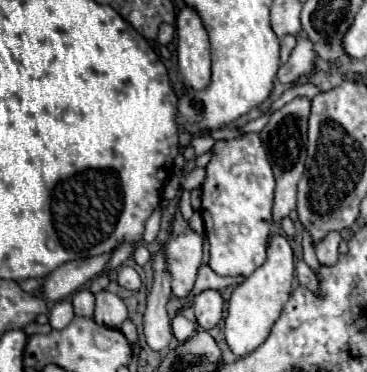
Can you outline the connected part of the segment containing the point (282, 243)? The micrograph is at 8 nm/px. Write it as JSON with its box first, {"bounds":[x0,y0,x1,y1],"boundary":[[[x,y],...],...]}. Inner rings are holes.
{"bounds":[225,234,293,356],"boundary":[[[275,234],[269,238],[267,246],[267,260],[261,268],[257,268],[251,276],[247,276],[233,292],[229,298],[227,306],[227,318],[225,318],[225,340],[235,352],[235,356],[247,356],[253,352],[257,346],[265,342],[265,338],[271,332],[273,322],[281,314],[281,308],[285,306],[289,294],[291,294],[291,284],[293,284],[293,250],[283,234]]]}

